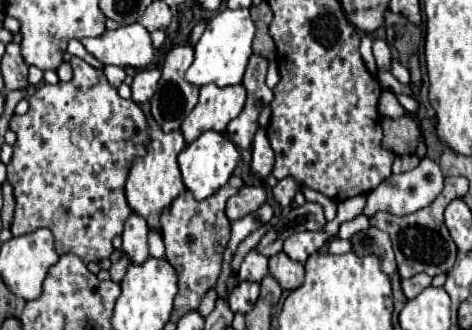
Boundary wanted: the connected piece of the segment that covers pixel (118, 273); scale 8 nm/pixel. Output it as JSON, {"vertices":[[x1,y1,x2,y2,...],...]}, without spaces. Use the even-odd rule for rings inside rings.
{"vertices":[[123,255,117,263,113,263,113,267,109,269,109,273,111,273,111,281,115,281,115,283,121,283,121,279,125,277,125,273,127,273,127,267,129,267,129,259]]}

